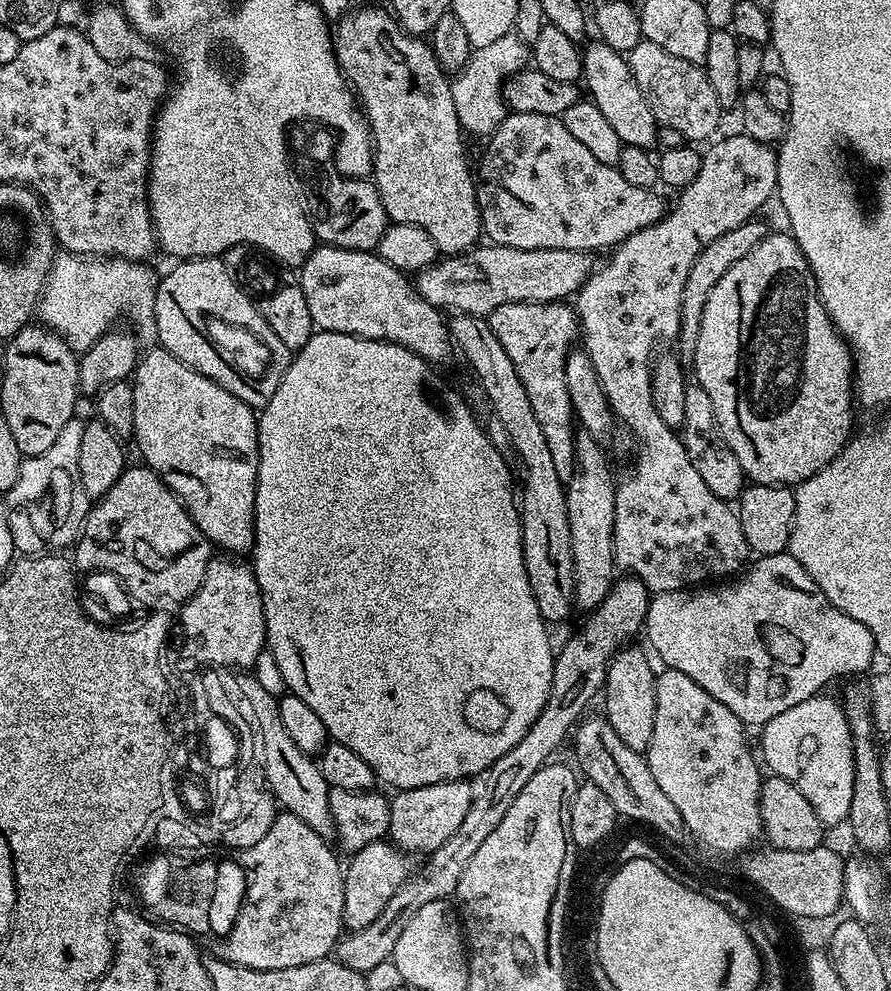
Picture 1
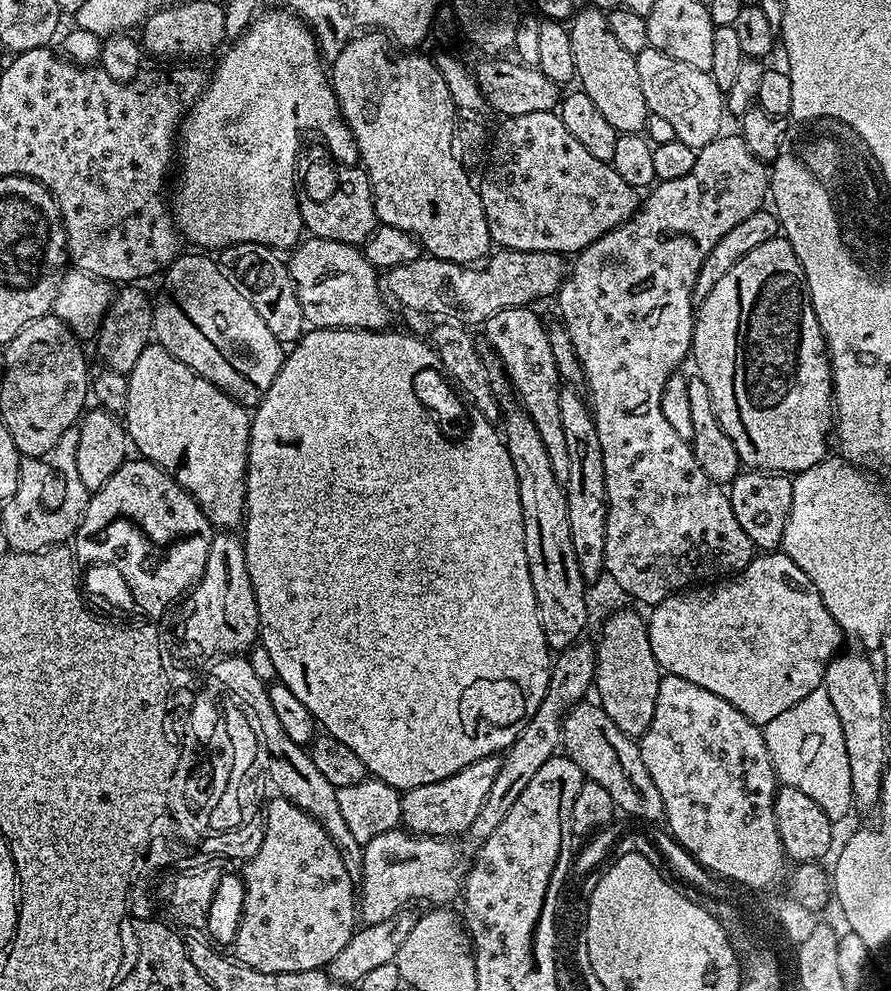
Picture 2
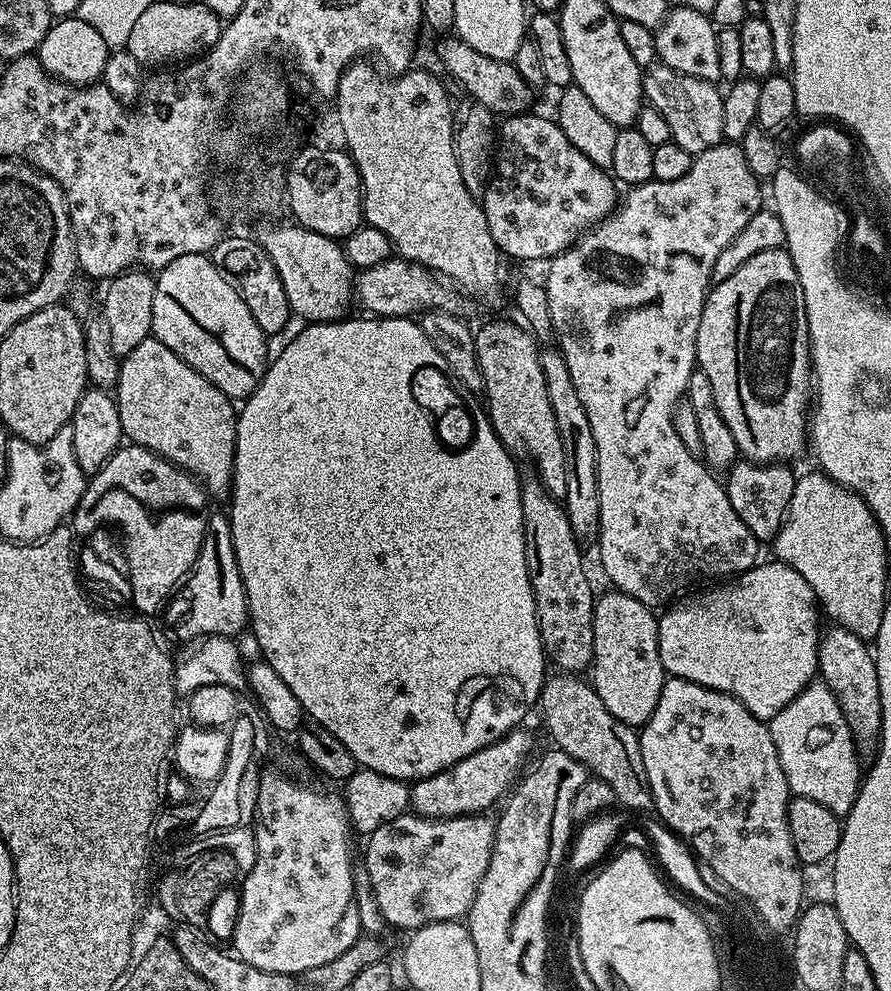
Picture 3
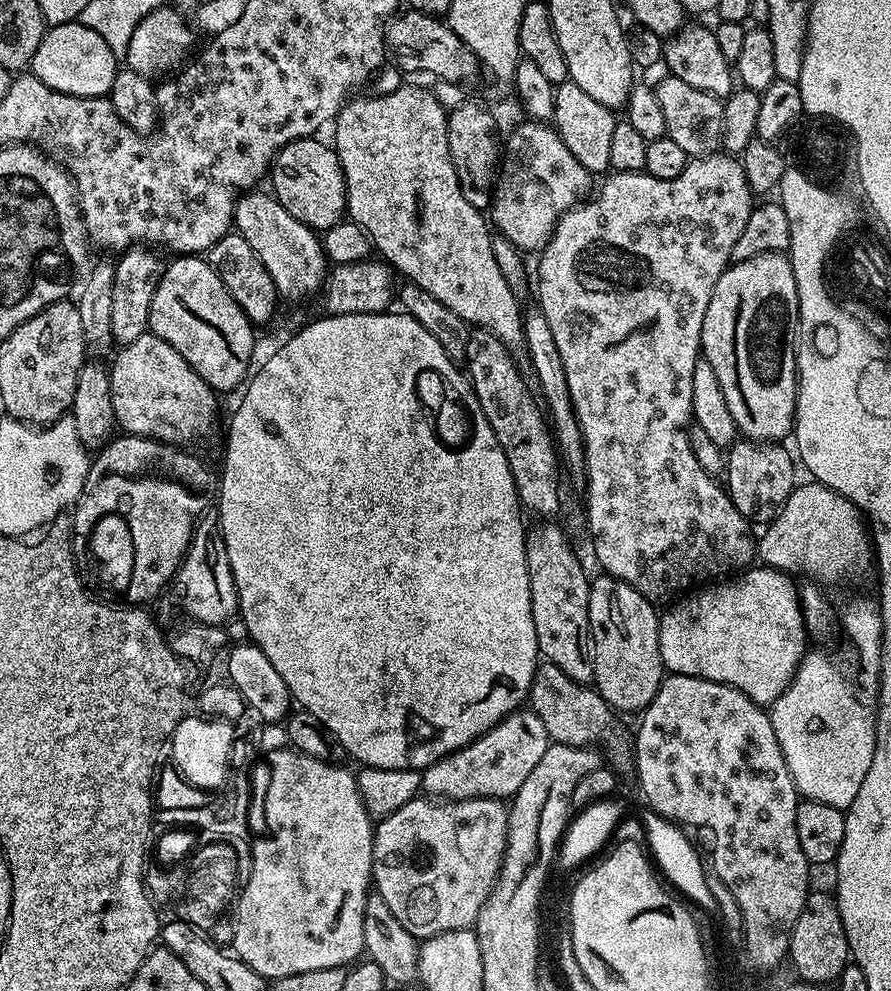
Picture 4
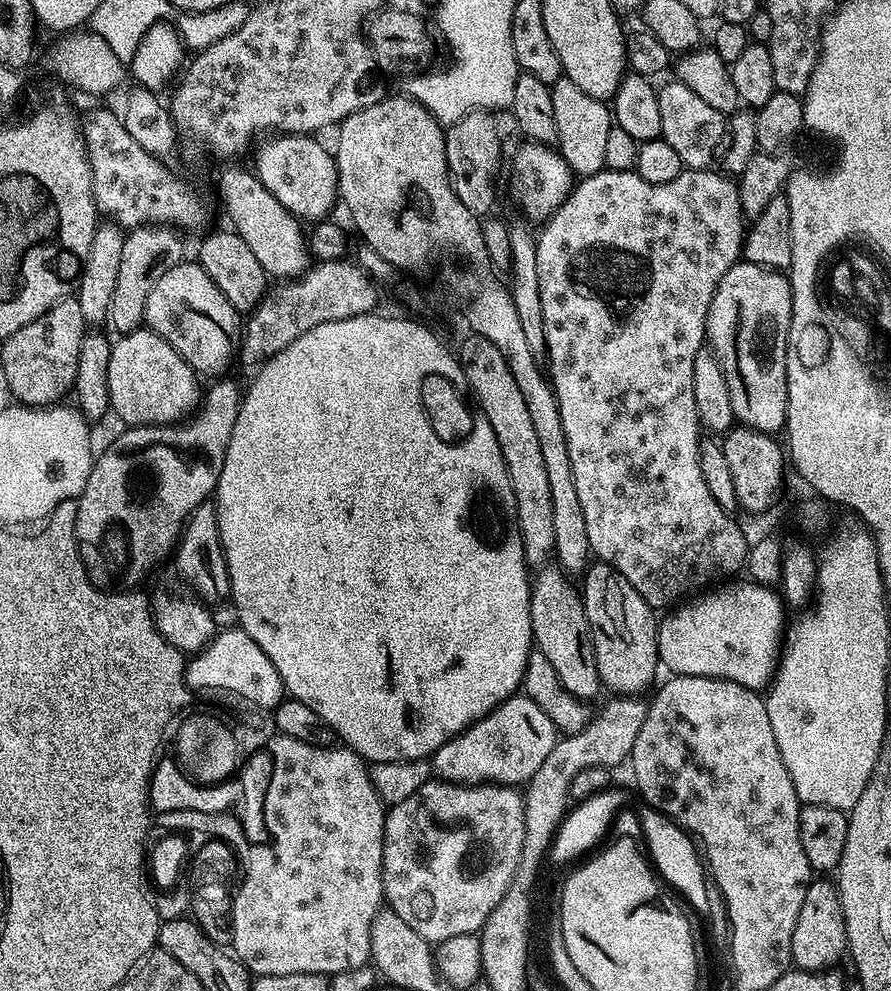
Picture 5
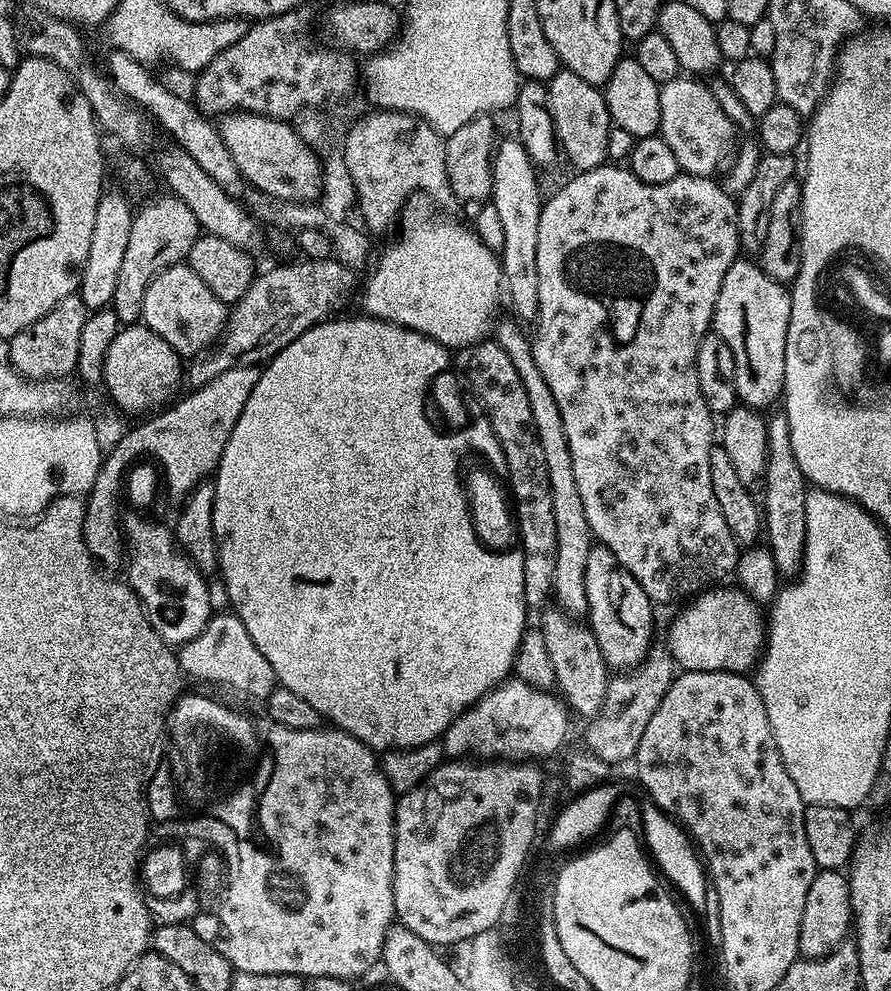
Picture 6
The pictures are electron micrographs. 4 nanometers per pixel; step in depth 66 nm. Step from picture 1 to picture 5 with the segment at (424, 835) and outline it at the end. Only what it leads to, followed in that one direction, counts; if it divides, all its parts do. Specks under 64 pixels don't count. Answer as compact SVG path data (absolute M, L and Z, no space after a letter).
M517 694L502 702L493 712L442 745L430 757L433 773L453 784L527 785L538 766L554 750L558 733L550 714L530 697Z

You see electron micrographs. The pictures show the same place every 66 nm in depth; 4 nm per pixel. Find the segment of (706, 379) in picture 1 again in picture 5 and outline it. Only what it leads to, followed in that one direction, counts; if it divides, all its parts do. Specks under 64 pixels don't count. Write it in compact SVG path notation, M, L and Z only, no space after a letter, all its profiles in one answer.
M738 262L718 282L708 311L706 340L720 360L730 385L730 399L737 421L759 432L776 434L785 427L788 419L788 383L786 358L792 321L792 281L783 271L763 268L757 264Z

